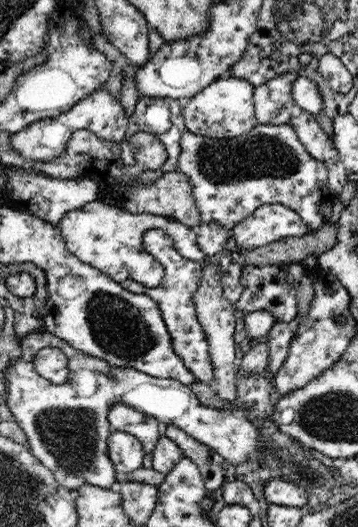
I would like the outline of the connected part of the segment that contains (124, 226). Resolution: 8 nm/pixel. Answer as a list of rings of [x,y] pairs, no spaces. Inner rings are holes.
[[[93,201],[80,209],[67,212],[58,228],[66,248],[83,263],[97,268],[113,281],[131,280],[145,287],[157,287],[164,278],[164,267],[143,249],[142,237],[148,229],[163,229],[171,236],[175,249],[185,259],[201,261],[206,255],[196,240],[196,230],[176,220],[151,213],[131,214],[115,206]]]

